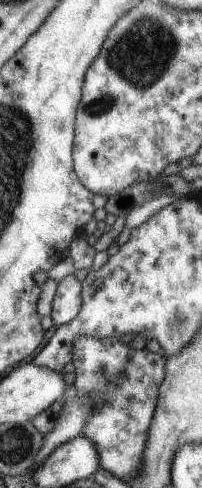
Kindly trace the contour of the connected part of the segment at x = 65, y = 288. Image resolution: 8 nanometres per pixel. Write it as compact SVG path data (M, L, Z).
M75 272L57 284L51 310L53 324L57 327L67 324L79 314L81 289L81 283Z

